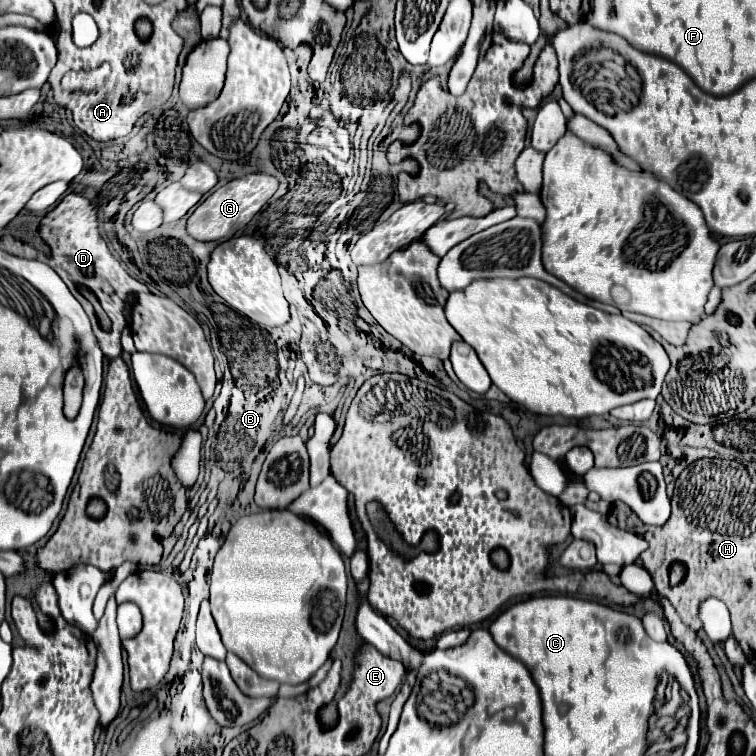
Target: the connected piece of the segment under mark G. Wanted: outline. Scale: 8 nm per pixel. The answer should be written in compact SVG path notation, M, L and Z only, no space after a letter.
M253 172L245 174L243 178L235 178L227 182L225 186L217 188L213 194L209 194L201 204L197 204L195 212L187 220L187 232L201 242L207 240L229 240L233 234L249 224L249 220L269 202L269 198L275 194L279 182L277 178L265 174L265 172Z

